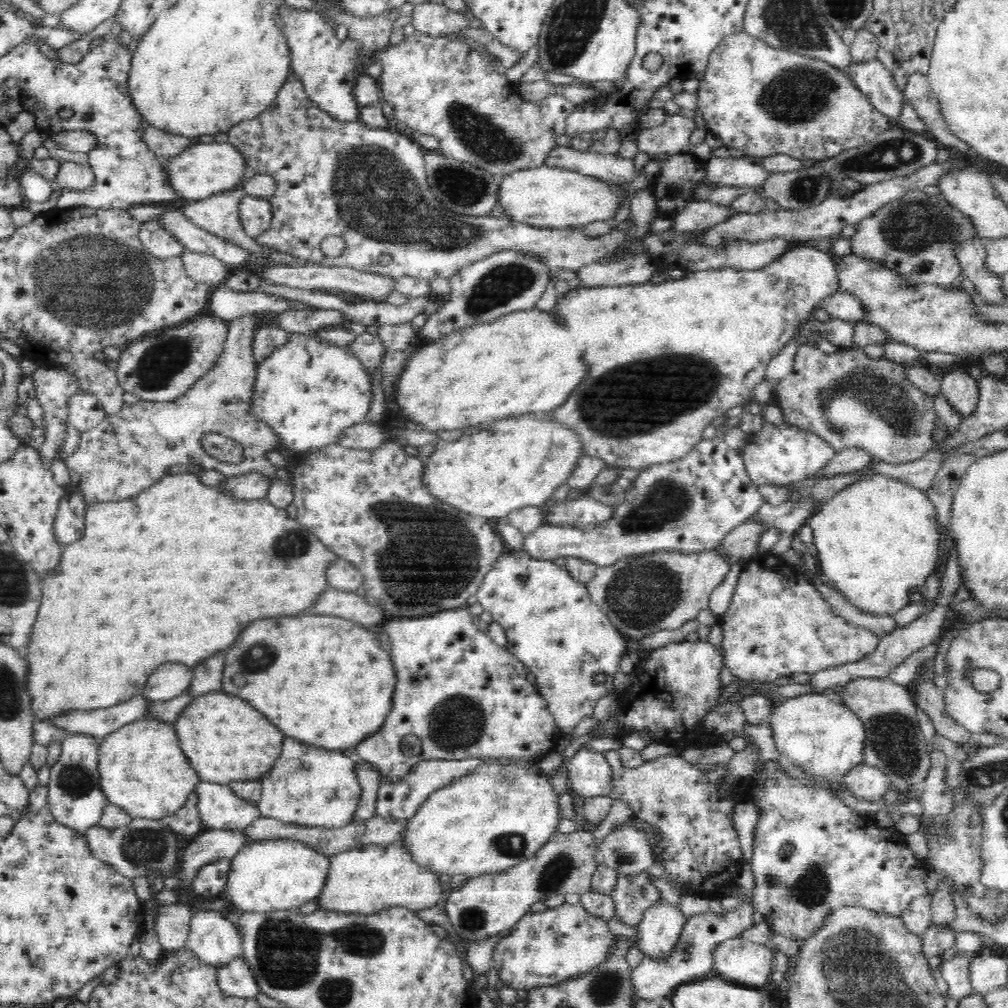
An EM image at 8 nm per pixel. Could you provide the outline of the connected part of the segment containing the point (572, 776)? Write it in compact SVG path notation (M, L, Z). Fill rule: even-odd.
M582 746L566 763L569 790L585 798L613 797L615 792L613 768L607 758Z

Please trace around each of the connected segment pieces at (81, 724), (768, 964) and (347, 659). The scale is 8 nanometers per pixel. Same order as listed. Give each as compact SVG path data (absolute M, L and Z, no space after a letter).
M137 695L110 708L62 712L46 722L64 733L82 733L101 739L134 720L148 719L148 702Z
M743 937L722 942L714 952L714 972L720 978L762 986L770 982L774 955L770 944L758 944Z
M304 612L300 615L256 620L241 631L236 648L242 656L224 654L222 692L248 700L256 710L268 716L286 736L317 748L344 751L376 735L393 708L396 669L389 650L382 648L379 634L356 621L334 615Z

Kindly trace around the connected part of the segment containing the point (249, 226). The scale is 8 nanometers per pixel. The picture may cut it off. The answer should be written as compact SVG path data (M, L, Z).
M244 195L238 201L238 216L242 231L246 236L259 238L269 228L271 206L268 200Z

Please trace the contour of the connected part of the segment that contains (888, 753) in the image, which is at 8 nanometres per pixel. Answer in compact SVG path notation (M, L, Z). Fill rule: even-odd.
M857 678L846 683L840 696L842 697L842 703L857 714L866 730L868 741L864 746L862 764L877 768L886 776L888 785L890 785L888 790L894 790L899 798L895 802L898 804L908 802L908 799L914 796L914 786L926 779L931 767L930 748L927 746L927 741L920 729L917 705L912 699L910 687L905 684L896 684L888 678Z

